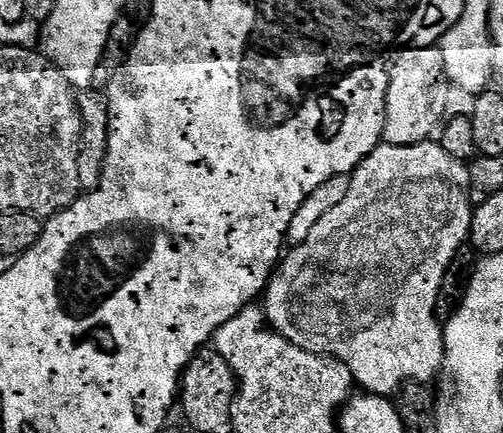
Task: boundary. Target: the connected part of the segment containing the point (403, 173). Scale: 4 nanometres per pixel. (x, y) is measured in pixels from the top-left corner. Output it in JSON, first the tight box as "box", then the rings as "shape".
{"box":[264,140,474,397],"shape":[[[437,140],[421,141],[415,145],[388,145],[380,143],[360,162],[354,172],[349,174],[344,199],[332,207],[330,211],[314,227],[311,234],[303,242],[295,244],[278,262],[278,267],[270,277],[269,286],[264,294],[264,313],[269,324],[283,335],[292,335],[293,343],[309,353],[320,353],[323,357],[335,357],[346,365],[354,377],[357,388],[376,397],[390,397],[397,394],[407,383],[430,383],[439,374],[442,365],[443,326],[438,325],[438,317],[434,308],[438,305],[438,292],[442,289],[442,280],[446,277],[446,268],[450,260],[458,253],[458,248],[468,241],[470,223],[474,209],[471,194],[467,186],[470,174],[467,166],[457,157],[453,157]]]}

